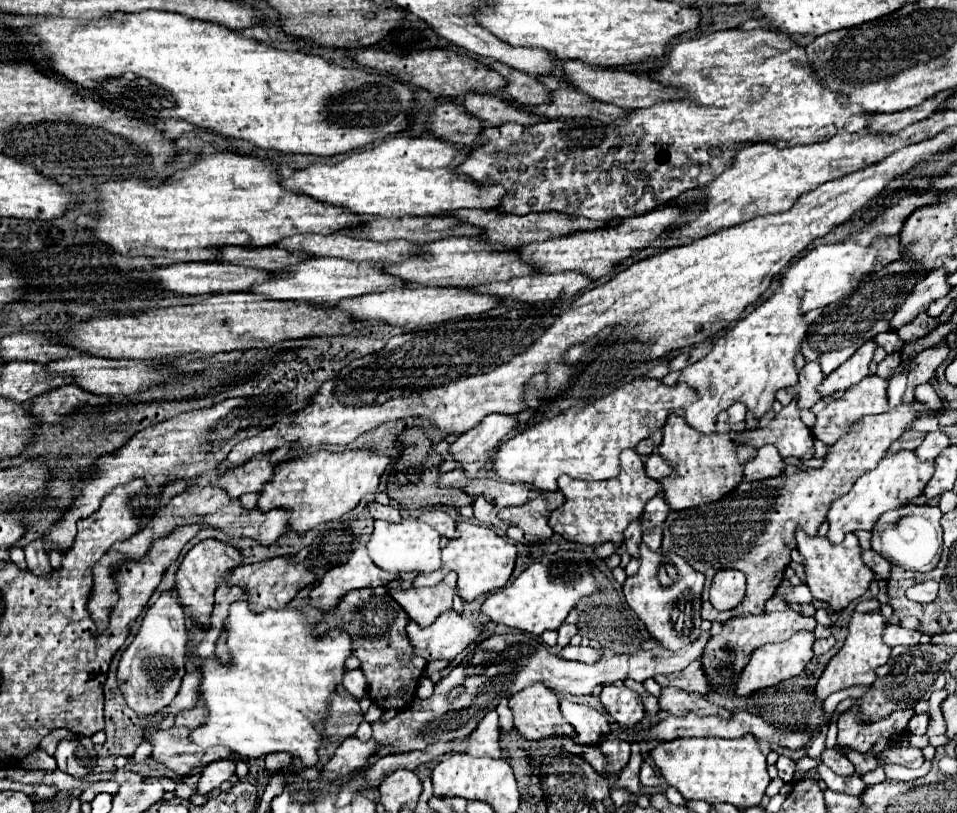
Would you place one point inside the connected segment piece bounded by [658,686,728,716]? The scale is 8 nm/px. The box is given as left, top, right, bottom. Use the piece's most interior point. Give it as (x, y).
(671, 700)

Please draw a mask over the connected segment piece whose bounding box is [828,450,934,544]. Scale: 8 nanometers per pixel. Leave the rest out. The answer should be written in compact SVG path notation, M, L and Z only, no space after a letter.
M900 450L894 454L886 454L874 470L864 472L854 482L854 486L848 494L844 494L832 502L832 506L828 510L828 522L830 522L828 540L838 544L838 542L842 542L844 534L848 534L848 532L872 530L874 522L880 518L880 514L884 514L886 510L898 508L898 506L906 504L910 498L922 494L924 486L932 478L932 474L934 474L934 462L920 460L914 450Z

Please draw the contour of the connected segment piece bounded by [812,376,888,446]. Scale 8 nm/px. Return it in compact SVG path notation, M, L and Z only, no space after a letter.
M866 376L858 386L848 388L846 392L842 392L838 398L830 400L828 406L824 410L820 410L816 414L816 424L812 428L812 434L816 440L824 442L826 446L832 446L842 434L846 434L848 426L854 424L858 418L866 416L866 414L880 414L888 410L888 396L886 396L886 388L888 382L878 378L878 376Z

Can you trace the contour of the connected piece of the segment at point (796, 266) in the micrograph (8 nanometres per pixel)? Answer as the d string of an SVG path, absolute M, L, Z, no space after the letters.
M856 240L848 242L836 242L836 244L822 244L812 248L806 256L802 256L798 262L794 262L782 278L782 292L792 294L792 292L804 292L802 296L802 312L808 312L818 306L832 304L844 296L848 296L860 282L864 282L878 258L878 250L870 246L862 246Z

